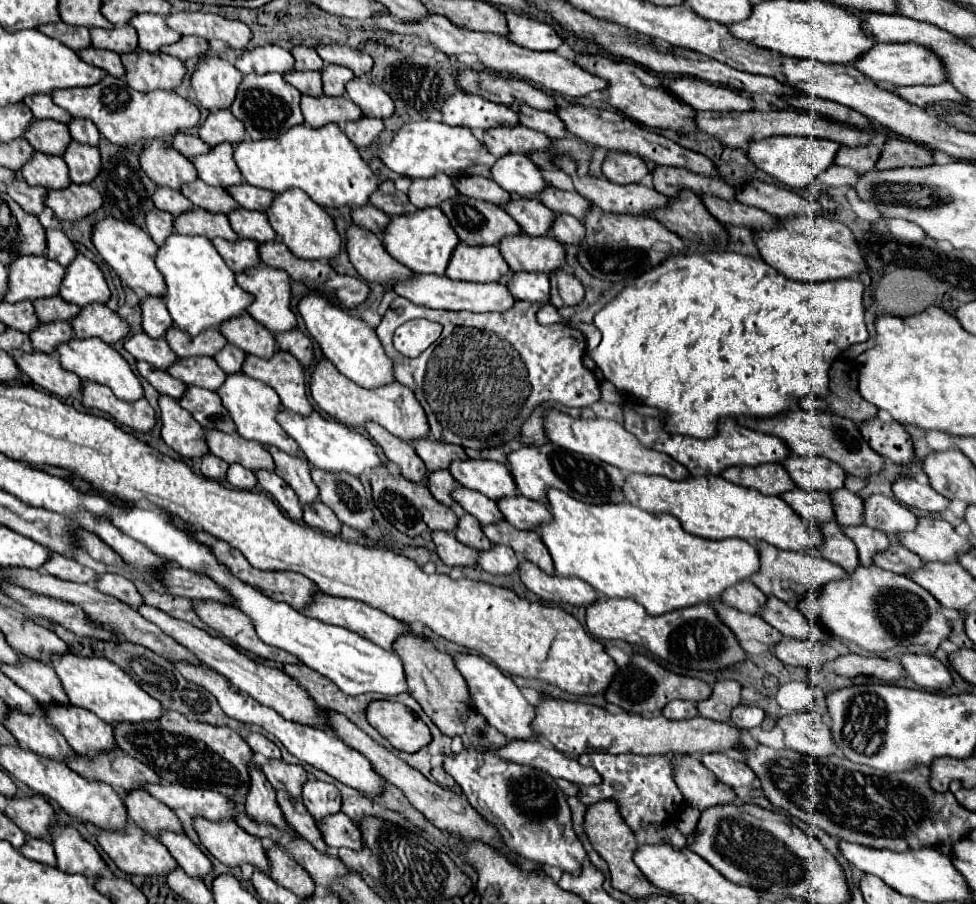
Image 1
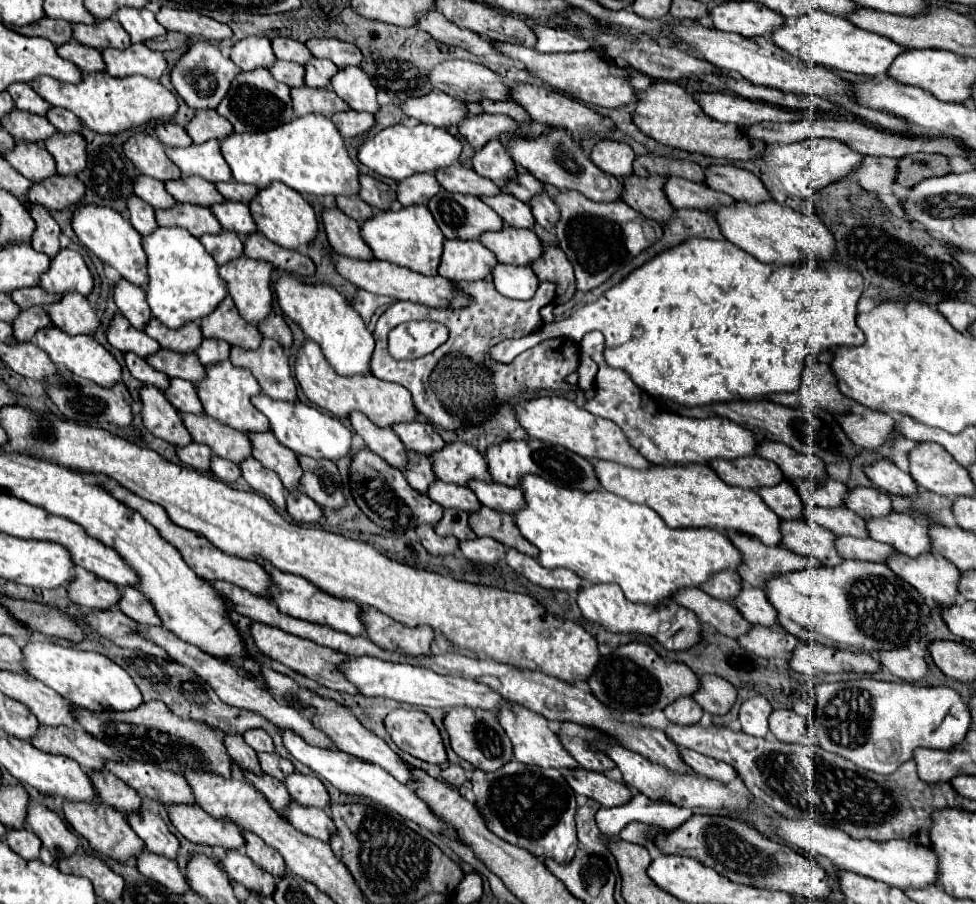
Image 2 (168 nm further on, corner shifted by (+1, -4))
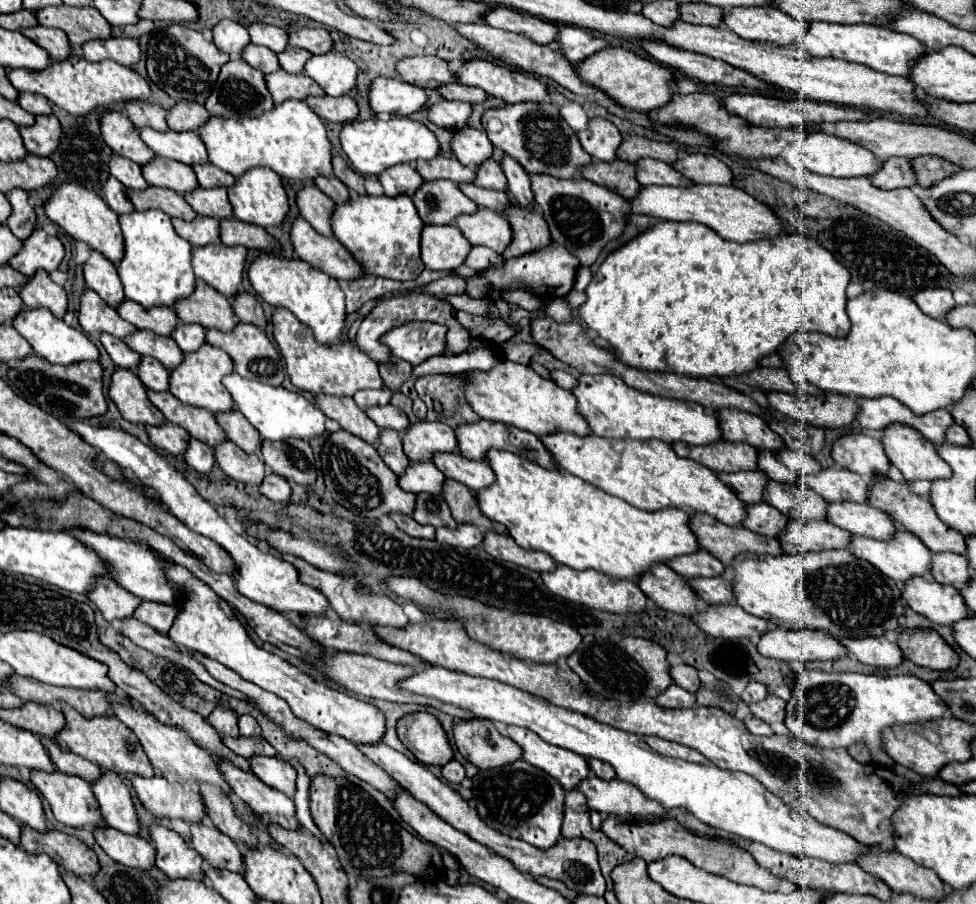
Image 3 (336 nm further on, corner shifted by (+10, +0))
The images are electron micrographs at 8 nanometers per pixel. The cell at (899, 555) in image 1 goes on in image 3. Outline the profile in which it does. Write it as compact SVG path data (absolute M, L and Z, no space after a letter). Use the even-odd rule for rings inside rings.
M792 519L778 535L778 541L780 547L784 547L784 553L844 549L848 547L850 533L828 521L812 519L812 523L808 523L806 519Z

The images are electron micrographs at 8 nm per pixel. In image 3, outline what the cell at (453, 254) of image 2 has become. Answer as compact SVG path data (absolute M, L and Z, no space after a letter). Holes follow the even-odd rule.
M424 225L420 235L422 263L432 271L460 267L470 247L456 225Z

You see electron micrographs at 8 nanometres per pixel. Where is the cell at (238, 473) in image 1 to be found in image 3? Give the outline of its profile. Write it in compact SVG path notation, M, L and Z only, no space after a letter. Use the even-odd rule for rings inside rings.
M192 439L188 441L188 447L186 451L182 453L182 459L196 471L200 473L206 473L214 467L214 453L212 453L212 447L208 447L206 443L200 443L198 439Z

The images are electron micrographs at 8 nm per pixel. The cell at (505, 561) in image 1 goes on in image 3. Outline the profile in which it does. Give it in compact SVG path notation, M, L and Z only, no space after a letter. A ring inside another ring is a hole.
M458 525L456 529L438 527L436 529L436 541L452 547L478 547L484 539L484 533L474 525Z

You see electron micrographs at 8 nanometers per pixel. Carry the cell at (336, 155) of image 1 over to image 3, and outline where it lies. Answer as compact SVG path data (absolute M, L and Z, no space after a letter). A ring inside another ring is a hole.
M298 99L274 105L272 111L264 111L260 117L248 119L210 119L198 129L198 135L208 151L208 161L234 177L242 175L250 167L270 167L280 177L298 179L304 183L316 177L332 175L332 145L326 137L322 119Z

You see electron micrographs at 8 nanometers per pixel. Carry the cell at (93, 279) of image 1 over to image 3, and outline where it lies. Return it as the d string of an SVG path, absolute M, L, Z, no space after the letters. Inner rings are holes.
M36 227L32 231L32 237L22 241L22 251L18 251L8 261L8 265L30 277L36 273L36 269L44 269L44 271L58 269L62 259L64 259L64 247L60 239L50 237L44 229Z

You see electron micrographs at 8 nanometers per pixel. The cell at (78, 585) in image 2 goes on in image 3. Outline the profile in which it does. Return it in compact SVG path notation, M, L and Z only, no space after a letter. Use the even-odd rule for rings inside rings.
M100 577L100 581L88 593L88 599L96 603L106 621L120 621L132 617L138 603L142 603L140 597L120 587L114 579L104 579L104 577Z

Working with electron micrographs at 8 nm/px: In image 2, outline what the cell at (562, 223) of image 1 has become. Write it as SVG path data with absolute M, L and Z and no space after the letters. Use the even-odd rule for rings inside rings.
M545 193L537 195L529 205L533 207L533 215L535 215L535 219L537 219L537 223L541 227L547 229L547 227L555 227L557 225L559 207L557 207L557 203L551 197L547 197Z

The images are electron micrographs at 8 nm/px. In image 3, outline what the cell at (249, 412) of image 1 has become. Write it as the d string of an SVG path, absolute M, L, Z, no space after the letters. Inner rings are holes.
M204 343L204 347L200 347L198 351L184 353L182 363L170 371L170 393L176 399L180 399L182 403L202 407L212 413L230 411L234 407L234 403L232 403L232 397L228 395L226 387L222 385L222 377L228 375L232 369L234 369L232 359L228 359L228 355L224 351Z

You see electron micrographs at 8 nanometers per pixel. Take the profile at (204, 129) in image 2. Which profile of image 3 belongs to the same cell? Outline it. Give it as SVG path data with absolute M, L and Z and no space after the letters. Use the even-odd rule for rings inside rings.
M178 101L166 111L166 123L172 131L198 131L206 123L210 113L196 101Z

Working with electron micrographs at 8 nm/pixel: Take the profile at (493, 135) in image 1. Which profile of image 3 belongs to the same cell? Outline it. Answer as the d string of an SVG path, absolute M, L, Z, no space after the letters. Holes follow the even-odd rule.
M438 101L436 105L430 105L426 111L428 111L428 119L436 127L444 127L444 129L454 131L454 129L466 125L466 119L470 117L470 103Z

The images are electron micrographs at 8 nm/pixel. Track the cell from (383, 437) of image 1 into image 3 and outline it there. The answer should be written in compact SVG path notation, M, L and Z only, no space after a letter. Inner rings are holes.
M316 395L318 407L326 417L334 419L342 429L358 435L368 443L376 443L380 437L380 429L376 423L354 403L352 397L332 397L332 395Z

